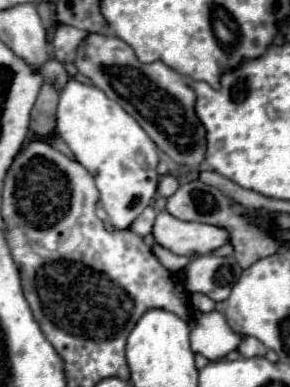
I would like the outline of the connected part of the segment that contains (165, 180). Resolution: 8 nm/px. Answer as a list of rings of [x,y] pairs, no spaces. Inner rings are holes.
[[[162,176],[158,182],[158,194],[164,198],[172,196],[176,192],[176,188],[178,188],[178,180],[174,176]]]

